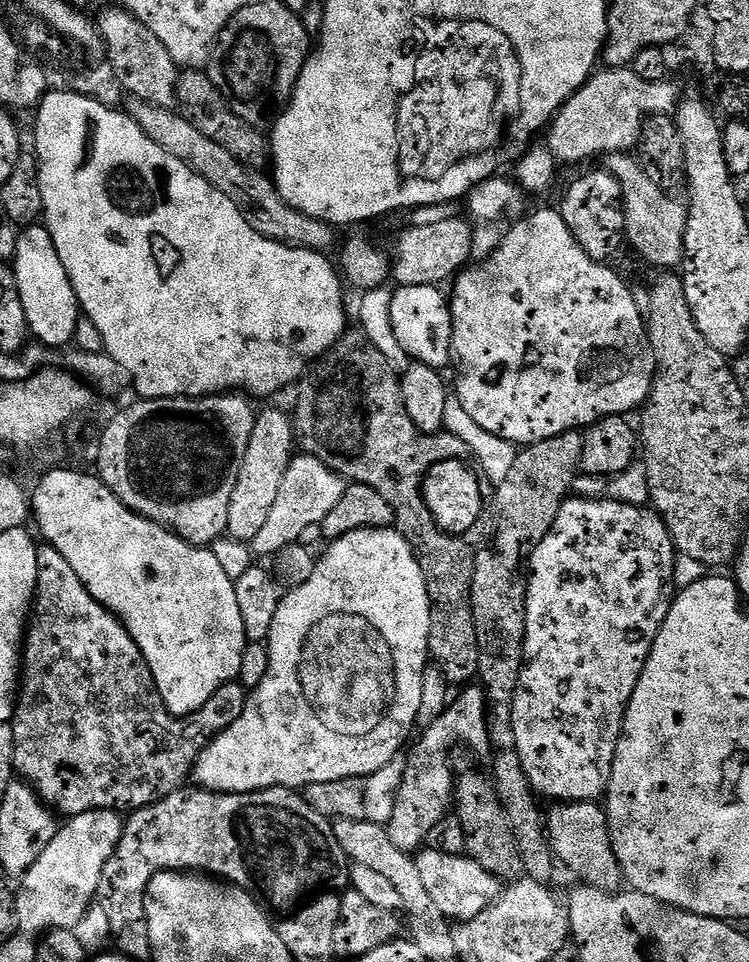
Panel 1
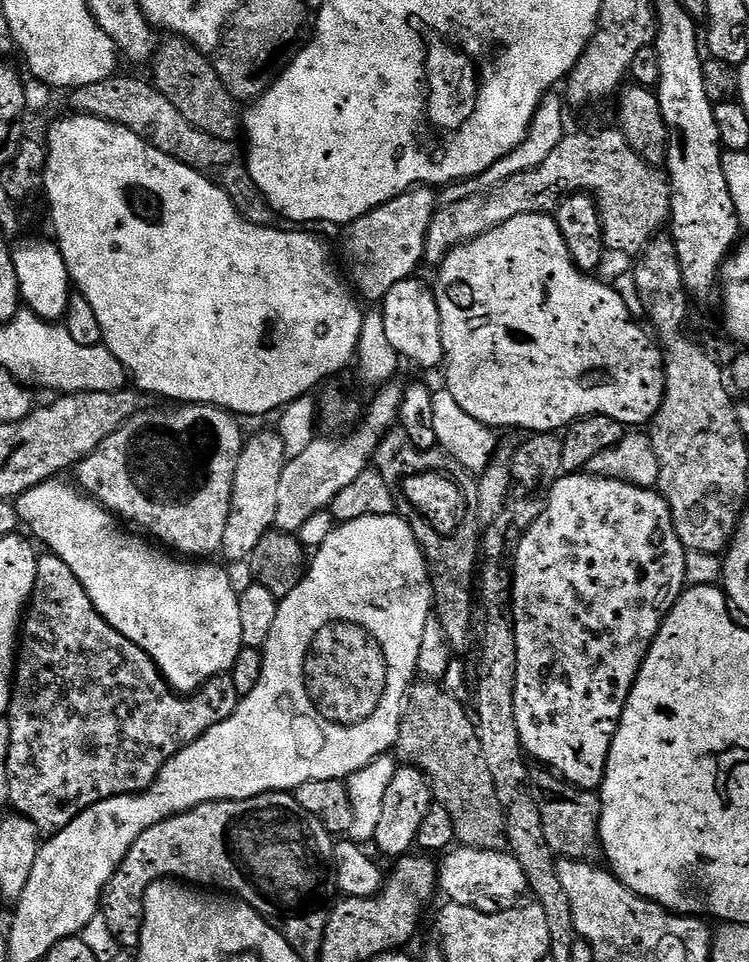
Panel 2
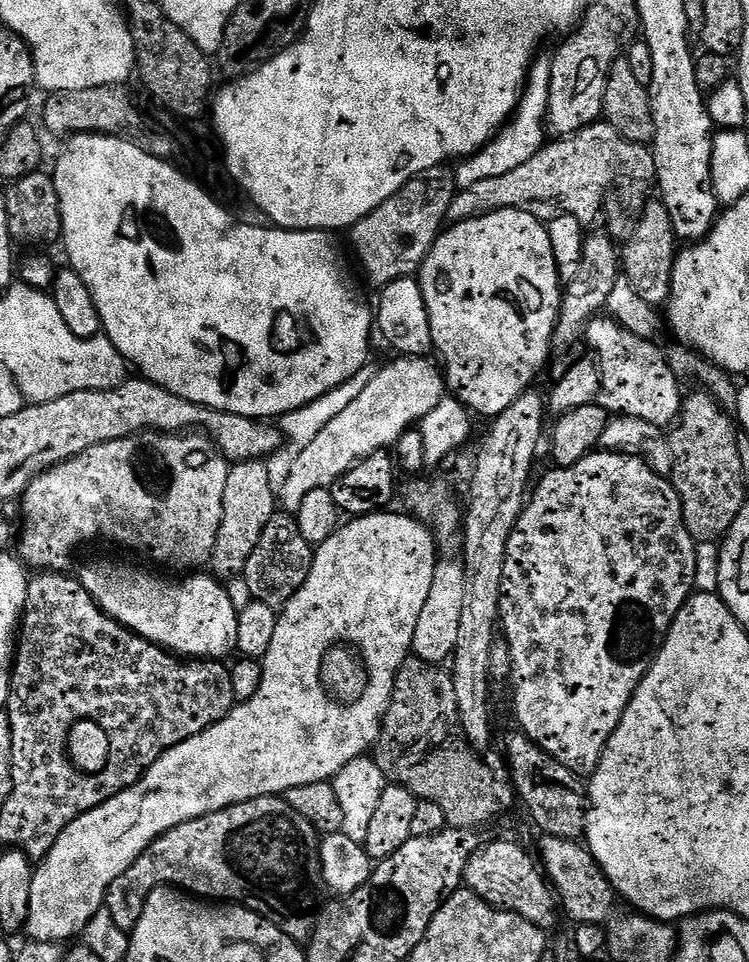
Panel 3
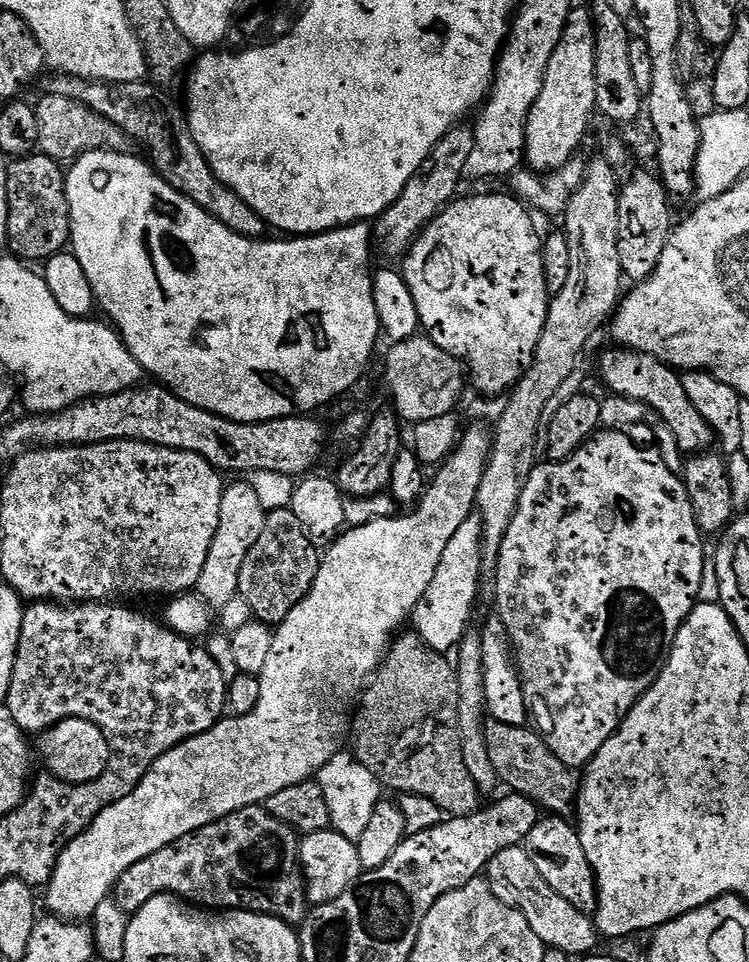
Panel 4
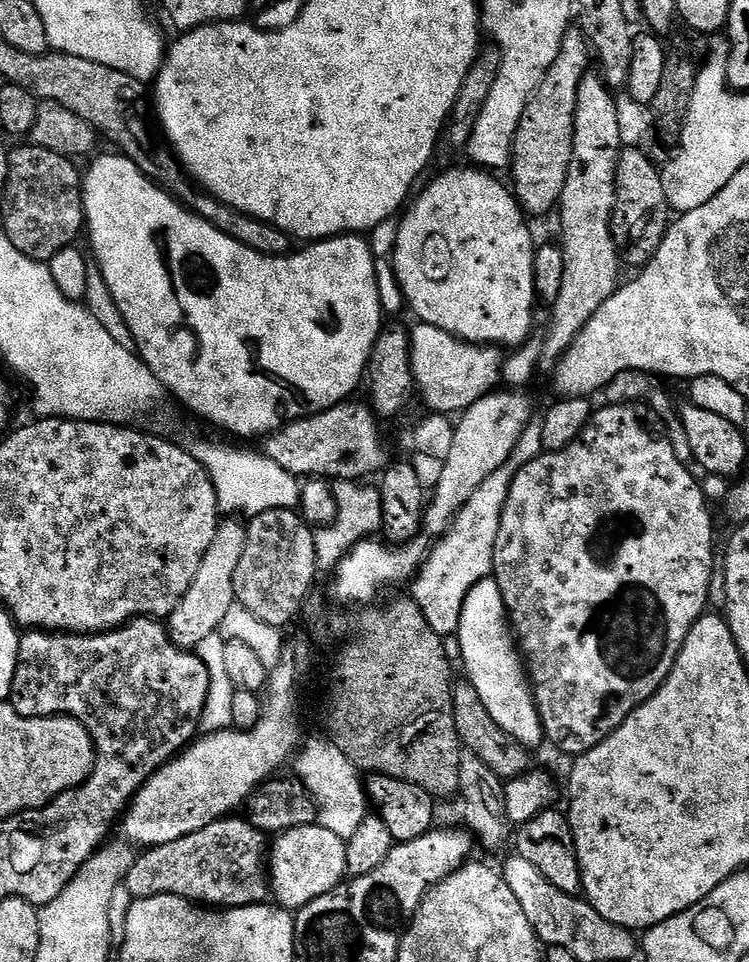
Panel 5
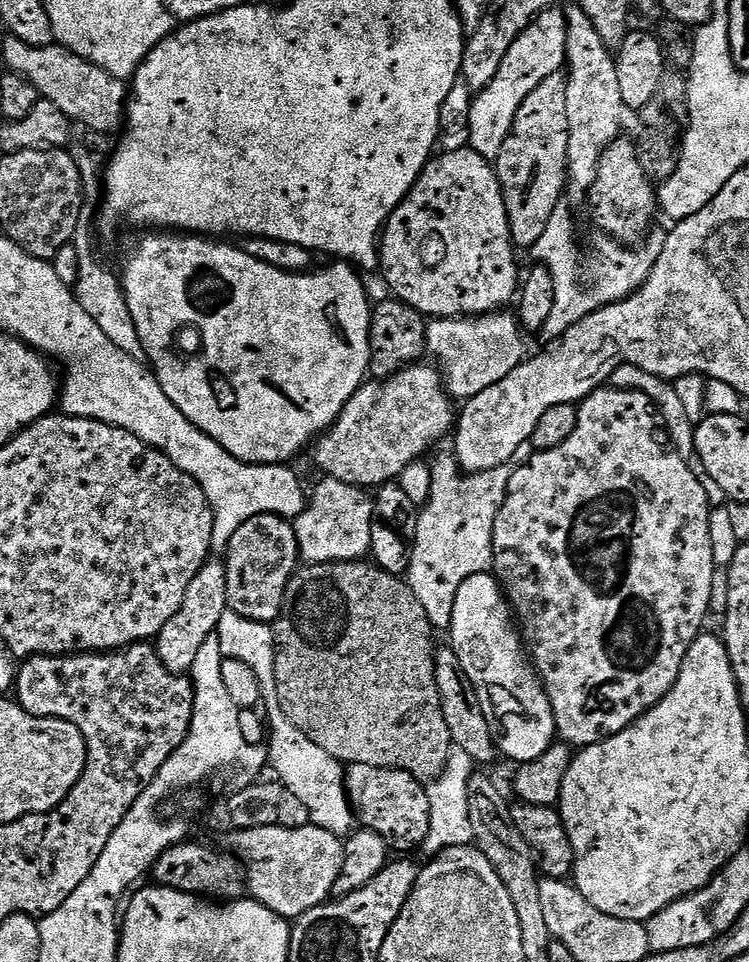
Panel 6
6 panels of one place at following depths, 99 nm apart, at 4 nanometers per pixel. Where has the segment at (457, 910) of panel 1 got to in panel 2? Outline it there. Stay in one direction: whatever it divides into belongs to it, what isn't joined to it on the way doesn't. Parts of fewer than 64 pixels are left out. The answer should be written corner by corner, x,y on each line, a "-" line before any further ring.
456,846
444,858
438,864
438,888
453,904
477,908
479,912
508,912
525,899
524,895
529,895
526,874
511,851
491,852

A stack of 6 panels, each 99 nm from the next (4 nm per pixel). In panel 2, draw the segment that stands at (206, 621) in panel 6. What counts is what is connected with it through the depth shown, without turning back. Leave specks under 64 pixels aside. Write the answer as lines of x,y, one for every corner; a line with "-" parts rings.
279,431
256,432
244,441
244,449
238,458
238,470
234,470
234,490
232,491
232,505
230,518
226,518
226,534
222,538
220,552
225,556
225,561
248,560
254,554
254,546
262,542
267,532
273,531
278,510
278,482
282,482
282,470
288,460
286,446
282,446

